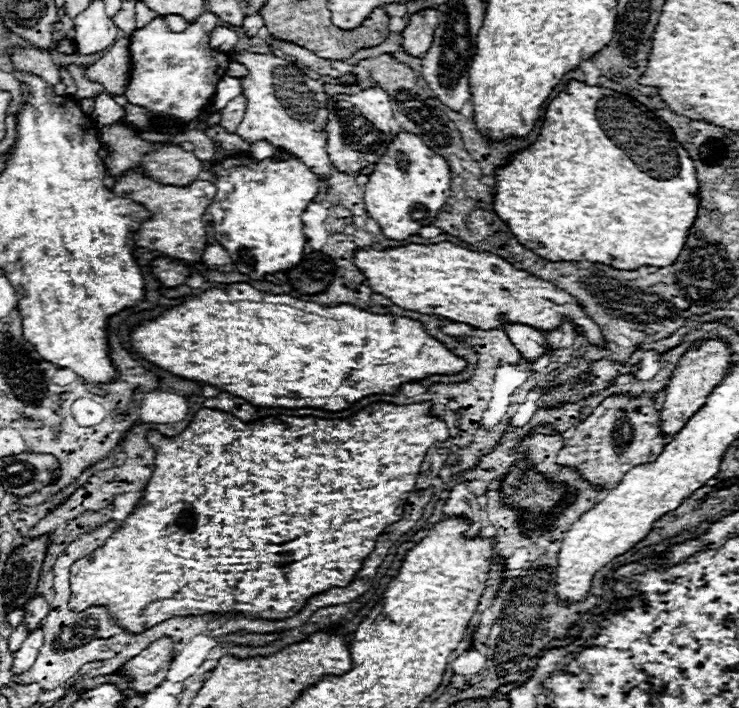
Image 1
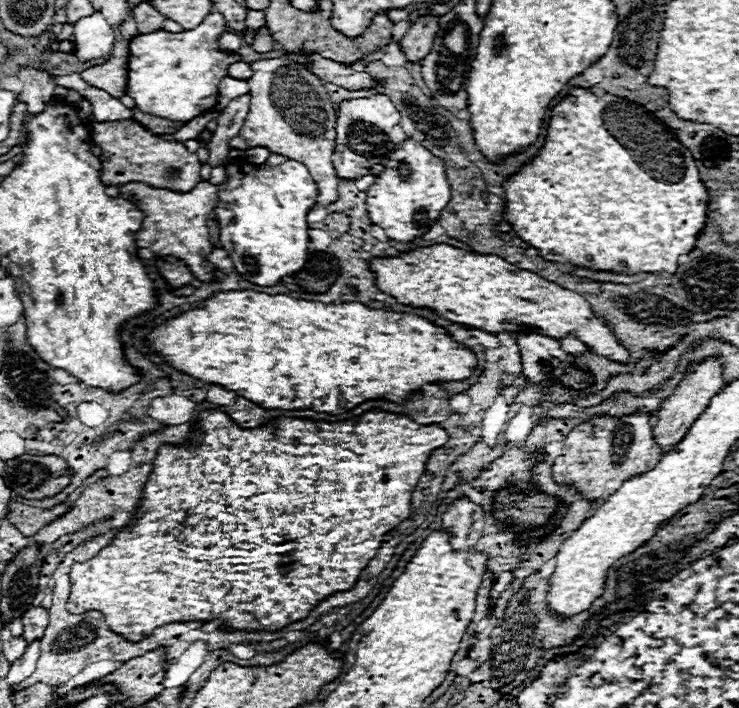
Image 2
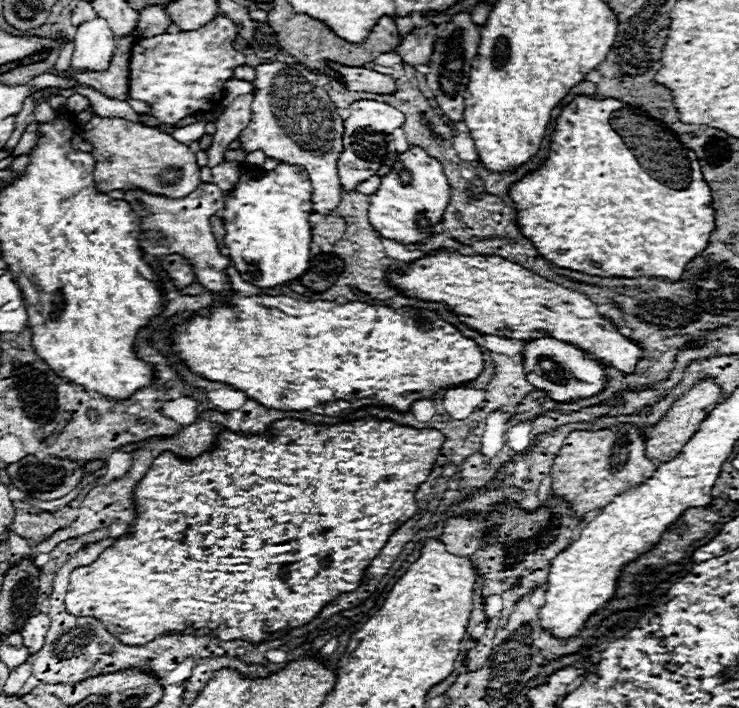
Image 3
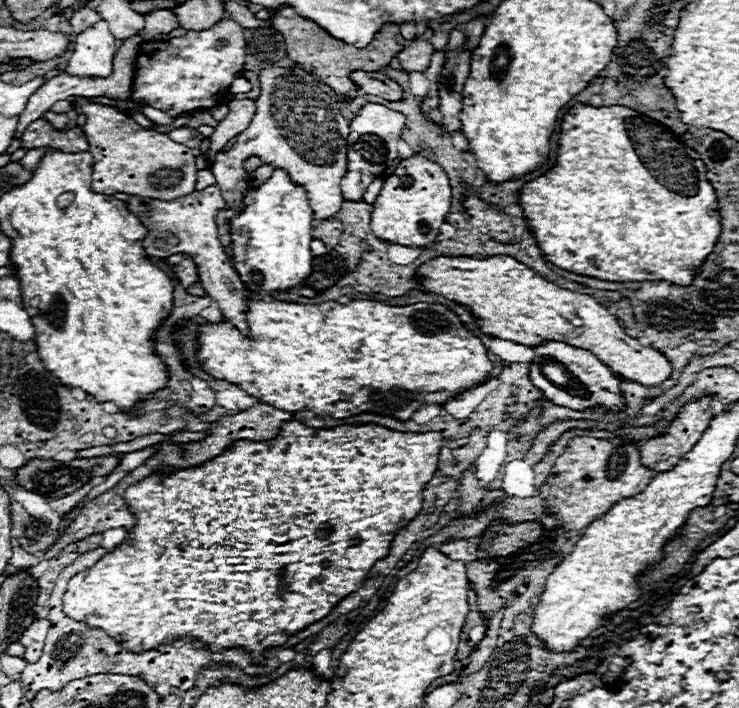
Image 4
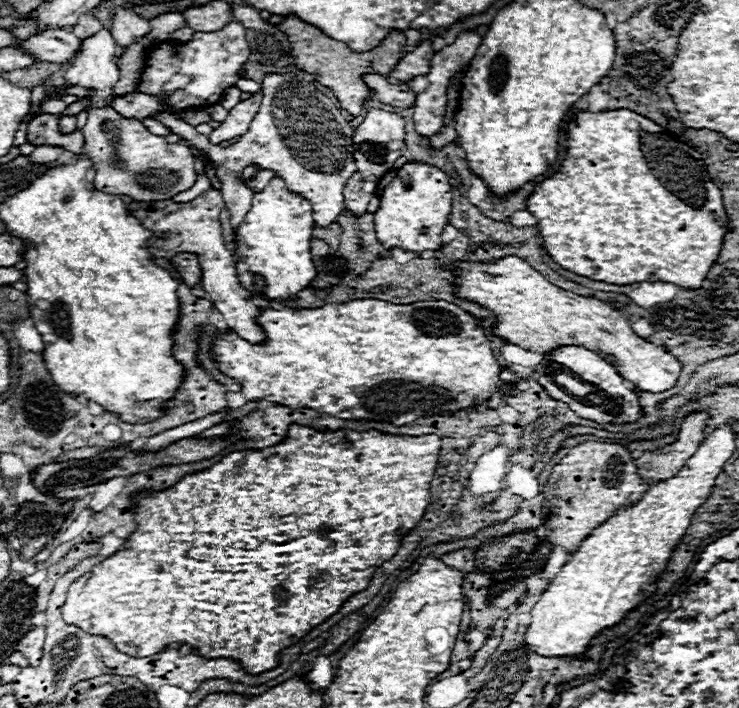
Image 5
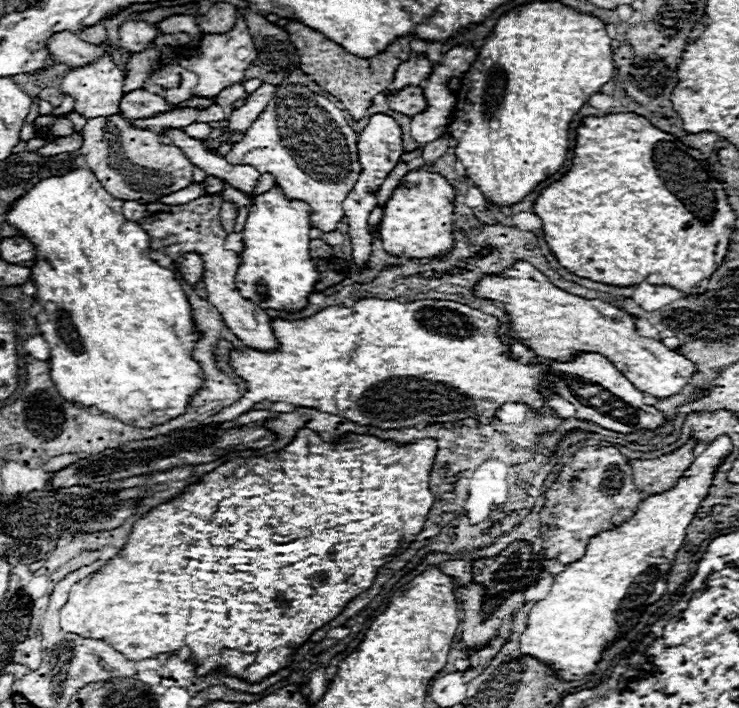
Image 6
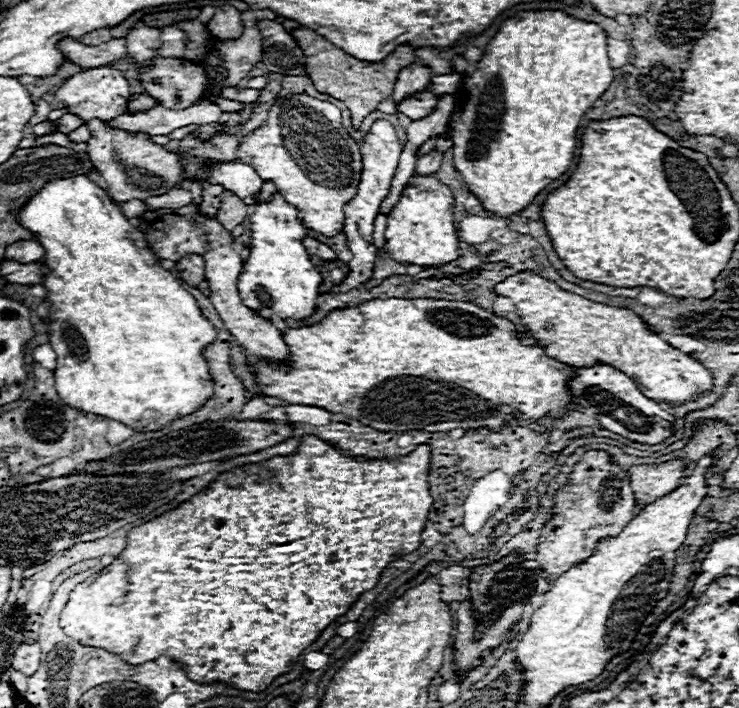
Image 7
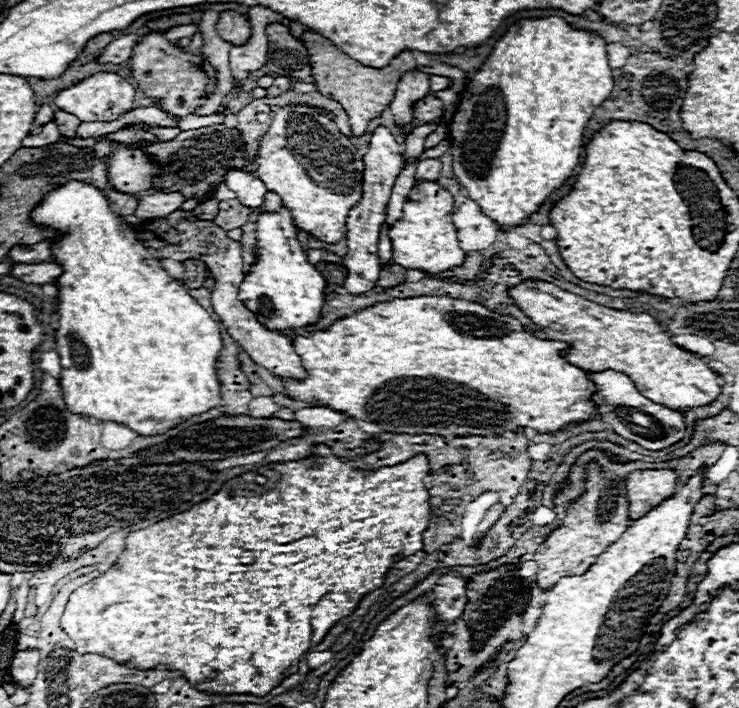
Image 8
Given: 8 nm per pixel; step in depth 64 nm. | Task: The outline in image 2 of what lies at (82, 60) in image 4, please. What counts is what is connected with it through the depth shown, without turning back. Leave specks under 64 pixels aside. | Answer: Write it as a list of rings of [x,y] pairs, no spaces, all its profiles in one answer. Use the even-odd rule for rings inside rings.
[[[94,10],[92,16],[80,18],[74,24],[74,54],[78,60],[108,58],[116,42],[116,28],[112,28],[106,18]]]

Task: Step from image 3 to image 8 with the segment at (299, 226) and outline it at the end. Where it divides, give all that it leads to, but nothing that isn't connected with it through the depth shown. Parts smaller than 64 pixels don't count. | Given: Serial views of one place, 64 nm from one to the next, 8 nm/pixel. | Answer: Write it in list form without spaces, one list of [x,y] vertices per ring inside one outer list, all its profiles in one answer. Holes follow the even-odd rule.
[[[282,204],[276,212],[260,212],[256,218],[256,262],[244,274],[240,300],[256,314],[260,324],[270,330],[294,330],[314,324],[322,312],[324,276],[308,262],[298,242],[300,228],[294,224],[290,210]]]

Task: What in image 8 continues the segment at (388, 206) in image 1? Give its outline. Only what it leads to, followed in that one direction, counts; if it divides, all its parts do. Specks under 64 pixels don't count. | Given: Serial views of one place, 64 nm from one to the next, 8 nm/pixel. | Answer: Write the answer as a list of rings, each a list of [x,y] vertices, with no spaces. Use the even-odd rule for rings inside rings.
[[[416,182],[402,208],[402,218],[390,226],[388,238],[392,242],[392,260],[404,268],[422,272],[444,272],[464,262],[464,250],[458,244],[456,228],[452,224],[452,194],[438,182]]]

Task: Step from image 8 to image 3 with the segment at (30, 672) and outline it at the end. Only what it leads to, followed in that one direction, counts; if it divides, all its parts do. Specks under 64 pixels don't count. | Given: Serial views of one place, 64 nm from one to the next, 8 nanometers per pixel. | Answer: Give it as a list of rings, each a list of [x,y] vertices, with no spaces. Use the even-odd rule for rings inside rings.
[[[38,612],[26,620],[22,638],[24,638],[24,646],[30,648],[30,654],[36,654],[44,646],[44,636],[48,626],[50,626],[50,618],[44,612]]]

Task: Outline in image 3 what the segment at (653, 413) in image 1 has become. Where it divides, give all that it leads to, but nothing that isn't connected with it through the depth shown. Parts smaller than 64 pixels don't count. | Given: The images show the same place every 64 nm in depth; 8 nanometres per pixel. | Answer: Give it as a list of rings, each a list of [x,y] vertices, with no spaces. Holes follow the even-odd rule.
[[[620,424],[602,430],[574,430],[564,440],[560,454],[554,460],[550,478],[552,490],[564,496],[578,518],[584,518],[596,508],[604,508],[614,496],[630,486],[642,484],[656,470],[656,462],[646,458],[644,432],[634,424]]]

